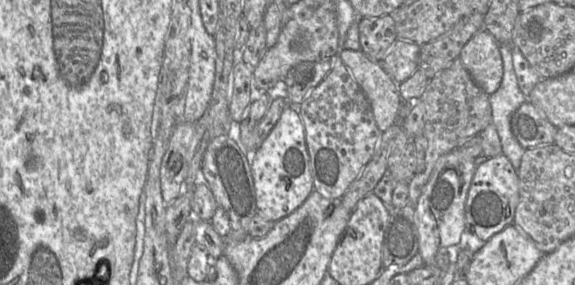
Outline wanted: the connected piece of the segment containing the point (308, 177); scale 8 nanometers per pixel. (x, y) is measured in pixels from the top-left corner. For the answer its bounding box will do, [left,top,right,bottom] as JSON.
[251,106,313,222]

